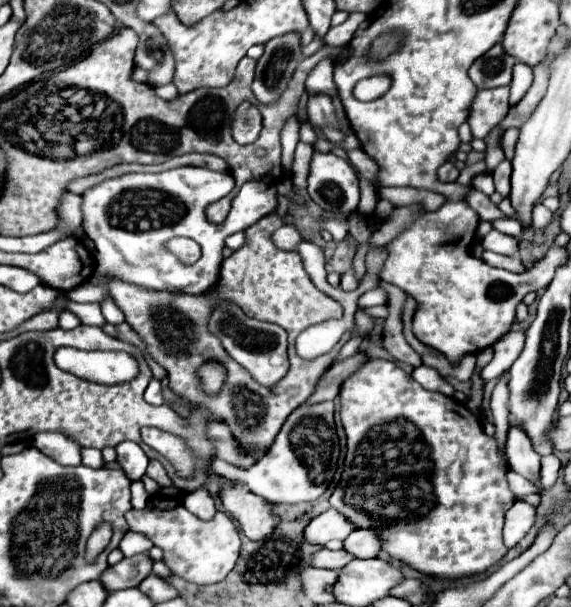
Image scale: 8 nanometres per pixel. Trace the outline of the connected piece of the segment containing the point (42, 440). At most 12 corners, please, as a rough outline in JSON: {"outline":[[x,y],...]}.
{"outline":[[61,431],[33,445],[61,465],[81,463],[81,445]]}

